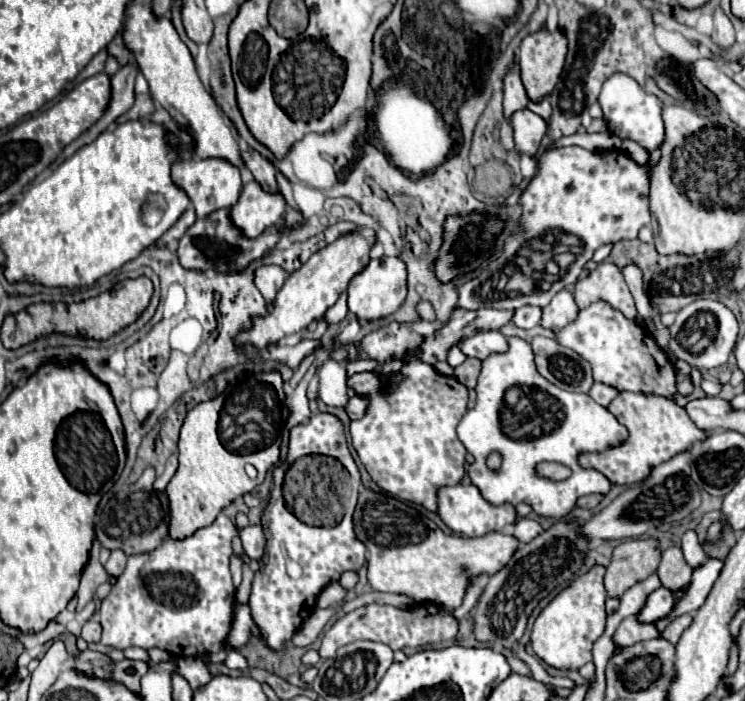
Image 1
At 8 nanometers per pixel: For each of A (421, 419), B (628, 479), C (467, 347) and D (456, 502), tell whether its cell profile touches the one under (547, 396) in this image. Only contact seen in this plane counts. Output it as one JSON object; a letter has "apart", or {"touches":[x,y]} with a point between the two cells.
{"A":{"touches":[456,433]},"B":{"touches":[605,448]},"C":{"touches":[498,352]},"D":{"touches":[489,500]}}

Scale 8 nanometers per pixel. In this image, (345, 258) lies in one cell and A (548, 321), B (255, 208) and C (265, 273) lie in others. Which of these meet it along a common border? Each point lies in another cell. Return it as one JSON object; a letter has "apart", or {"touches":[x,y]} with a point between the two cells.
{"A":"apart","B":"apart","C":{"touches":[277,292]}}

